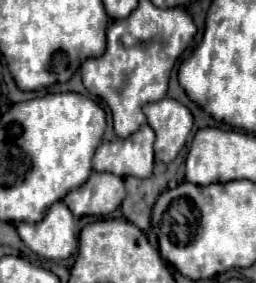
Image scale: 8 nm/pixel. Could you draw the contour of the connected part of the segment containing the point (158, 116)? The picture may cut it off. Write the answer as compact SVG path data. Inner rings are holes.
M164 98L160 102L150 102L144 106L148 124L156 132L154 154L156 160L168 164L172 162L180 148L186 144L186 138L192 130L192 114L178 100Z

